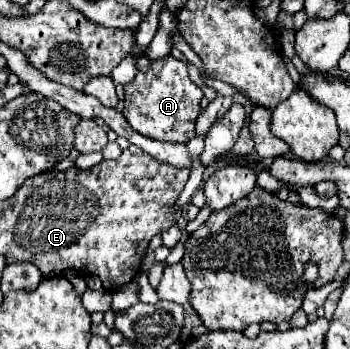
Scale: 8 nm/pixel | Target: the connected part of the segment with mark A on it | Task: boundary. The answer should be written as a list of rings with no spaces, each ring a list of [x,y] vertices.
[[[166,55],[152,61],[148,71],[138,71],[134,81],[124,85],[124,111],[122,115],[134,131],[168,143],[188,143],[196,131],[194,123],[200,113],[200,101],[204,93],[188,77],[186,63]]]

